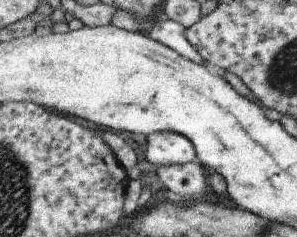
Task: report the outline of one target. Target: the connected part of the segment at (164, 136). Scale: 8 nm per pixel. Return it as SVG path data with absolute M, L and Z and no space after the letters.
M159 132L140 139L144 144L146 159L155 168L170 165L189 165L198 161L196 147L184 135Z

